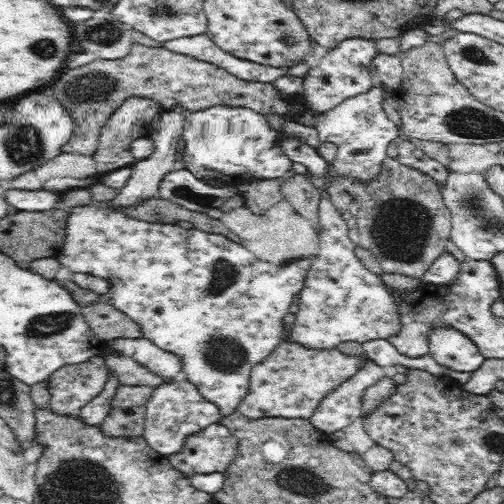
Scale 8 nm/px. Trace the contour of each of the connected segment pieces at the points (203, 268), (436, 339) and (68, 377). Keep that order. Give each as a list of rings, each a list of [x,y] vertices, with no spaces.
[[[93,203],[91,205],[75,207],[68,210],[68,220],[66,229],[66,238],[62,250],[56,255],[61,262],[61,266],[66,266],[70,272],[73,273],[86,273],[92,276],[102,278],[109,282],[109,291],[107,292],[108,304],[114,306],[117,310],[124,312],[129,318],[132,318],[134,322],[140,325],[141,336],[151,340],[156,346],[174,353],[180,357],[182,361],[182,370],[186,373],[187,380],[193,382],[196,388],[200,391],[200,394],[208,401],[218,405],[220,414],[228,416],[237,410],[238,405],[242,402],[242,399],[246,396],[250,369],[255,364],[258,364],[262,359],[265,359],[282,341],[294,341],[300,343],[308,348],[317,349],[334,349],[336,346],[332,344],[332,334],[334,330],[330,332],[328,326],[322,326],[320,330],[320,338],[316,332],[312,332],[314,336],[300,336],[300,328],[306,328],[302,324],[293,324],[296,332],[287,331],[283,328],[282,321],[284,320],[284,314],[290,312],[290,306],[294,302],[294,296],[302,290],[304,281],[311,265],[314,263],[315,258],[302,257],[290,261],[290,264],[286,262],[281,263],[282,266],[276,266],[269,262],[262,262],[259,258],[252,256],[250,251],[246,250],[244,246],[241,246],[237,239],[228,235],[221,236],[220,234],[206,234],[202,230],[198,229],[184,229],[182,226],[178,226],[177,223],[151,223],[140,219],[131,218],[124,213],[120,213],[118,210],[110,210],[99,203]]]
[[[452,328],[432,330],[428,342],[429,355],[440,366],[456,372],[472,372],[486,359],[467,336]]]
[[[93,356],[80,364],[61,366],[48,378],[52,411],[61,415],[80,414],[80,409],[104,390],[108,375],[103,356]]]

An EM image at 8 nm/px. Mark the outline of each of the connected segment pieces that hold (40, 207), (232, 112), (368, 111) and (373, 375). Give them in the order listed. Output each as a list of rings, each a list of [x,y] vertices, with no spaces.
[[[8,190],[2,192],[6,203],[14,211],[46,211],[55,209],[61,194],[46,190]]]
[[[211,106],[206,110],[186,113],[183,124],[184,156],[182,164],[196,179],[211,179],[218,176],[243,176],[251,182],[256,179],[278,179],[282,175],[282,158],[278,158],[278,131],[272,129],[266,117],[246,107]]]
[[[377,81],[367,91],[344,99],[338,106],[318,117],[315,126],[318,140],[338,146],[334,160],[328,163],[328,175],[352,179],[353,182],[364,183],[365,186],[379,178],[383,161],[388,157],[387,146],[398,137],[398,127],[388,119],[382,108],[384,90],[385,85]]]
[[[368,359],[358,373],[322,398],[309,421],[321,433],[328,435],[350,426],[356,418],[362,416],[364,390],[384,378],[387,370]]]

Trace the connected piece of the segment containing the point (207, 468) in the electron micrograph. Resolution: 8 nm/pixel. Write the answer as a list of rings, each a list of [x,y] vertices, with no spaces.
[[[220,422],[186,438],[181,452],[168,456],[184,476],[223,473],[236,457],[236,437]]]

